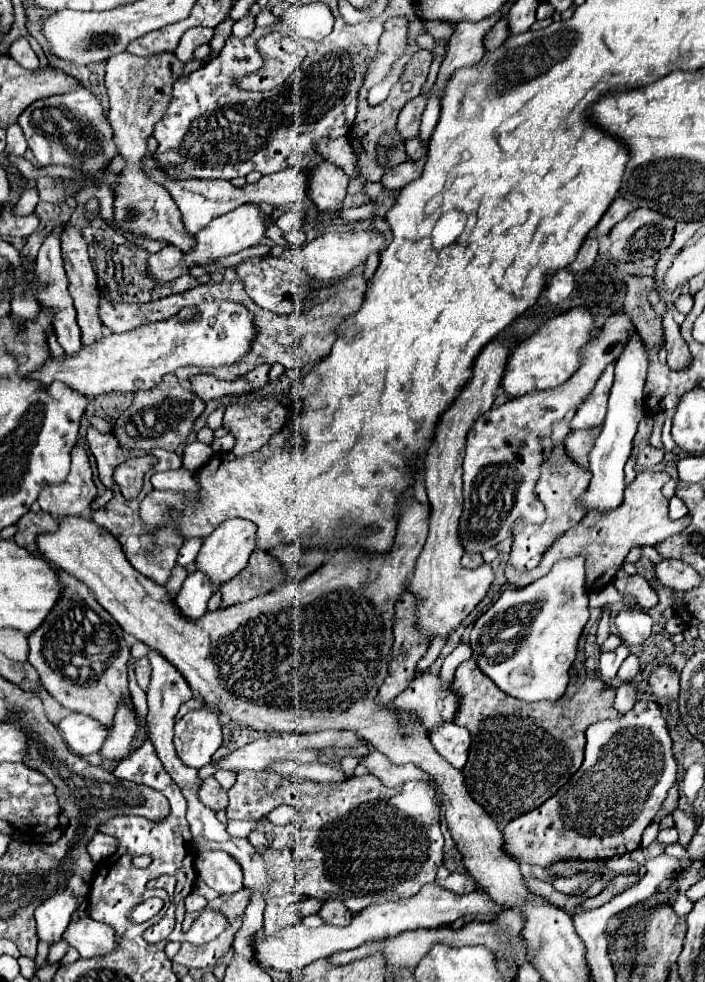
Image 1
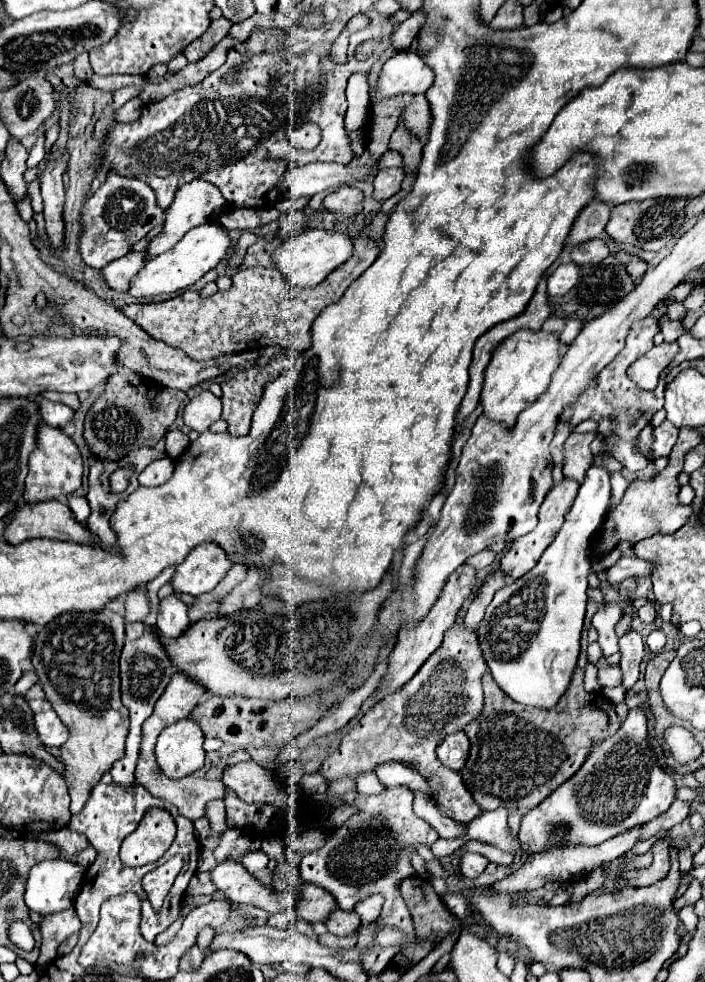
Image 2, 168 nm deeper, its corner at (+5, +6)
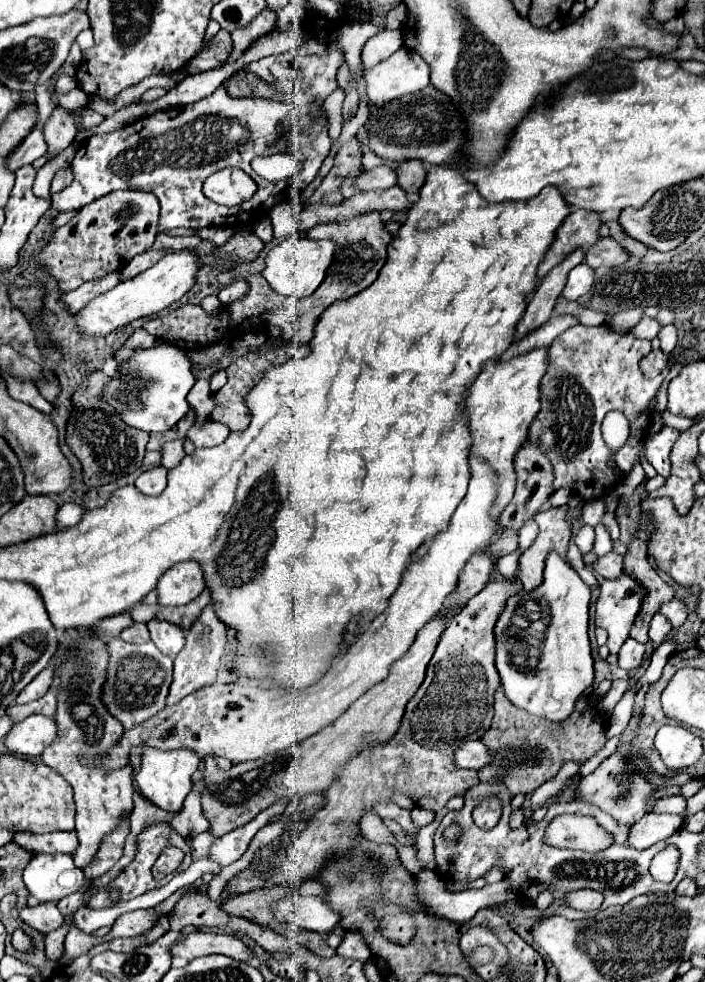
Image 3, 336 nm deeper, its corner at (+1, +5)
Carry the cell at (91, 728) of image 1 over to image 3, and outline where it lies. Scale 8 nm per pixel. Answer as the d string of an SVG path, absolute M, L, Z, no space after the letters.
M31 715L13 725L5 737L9 753L23 757L39 757L45 747L57 741L57 723L45 715Z

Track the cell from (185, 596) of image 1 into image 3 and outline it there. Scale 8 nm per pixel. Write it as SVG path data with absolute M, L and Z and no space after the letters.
M151 619L147 623L149 631L151 631L151 639L153 643L169 657L175 657L183 645L185 645L185 635L187 629L183 629L181 625L175 625L171 621L165 619Z

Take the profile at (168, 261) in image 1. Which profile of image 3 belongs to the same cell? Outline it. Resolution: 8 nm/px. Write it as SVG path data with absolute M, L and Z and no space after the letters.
M113 271L109 275L105 275L103 279L93 279L69 293L65 293L63 301L69 305L71 313L77 313L79 309L83 309L89 301L93 301L95 297L111 291L115 285L121 283L121 271Z

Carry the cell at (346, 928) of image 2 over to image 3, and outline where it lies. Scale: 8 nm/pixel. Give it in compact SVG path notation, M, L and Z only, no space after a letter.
M347 931L343 935L341 945L337 947L337 955L359 959L359 961L365 963L371 957L371 951L369 951L369 947L367 947L367 943L365 943L365 939L361 937L359 931Z

